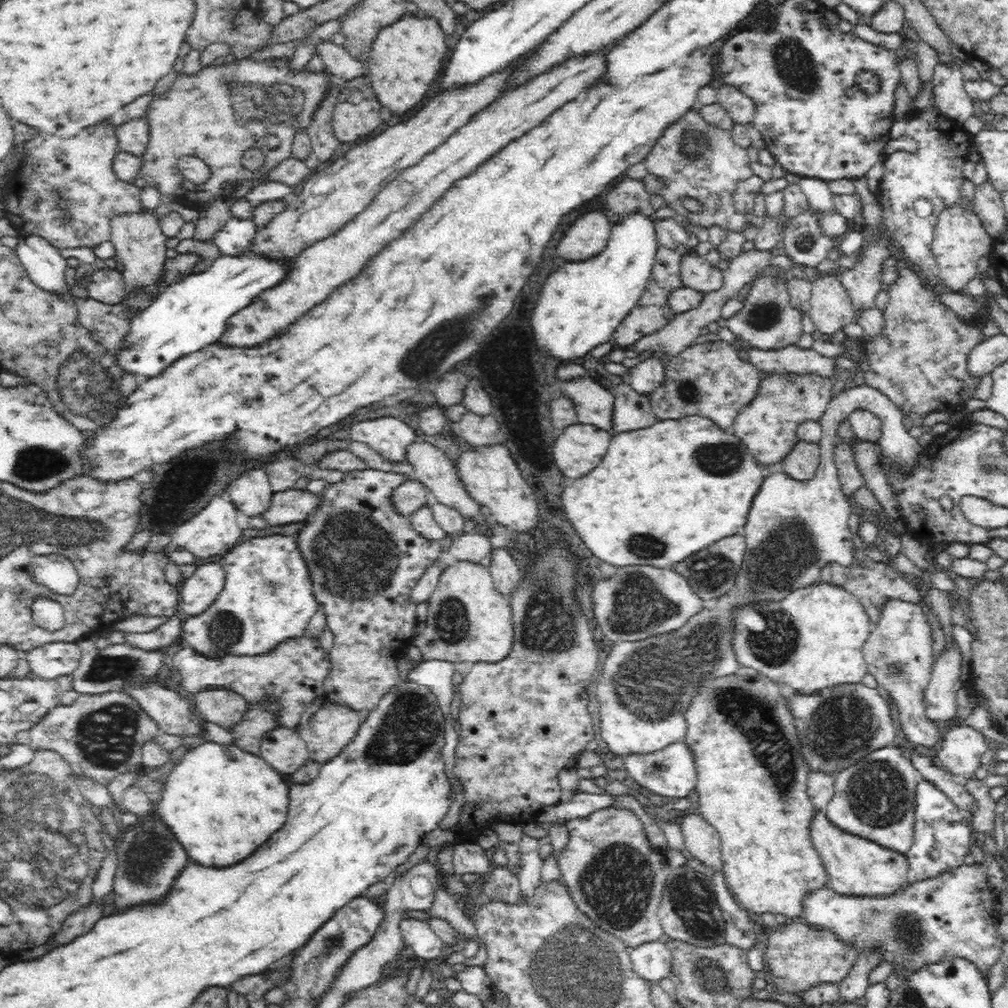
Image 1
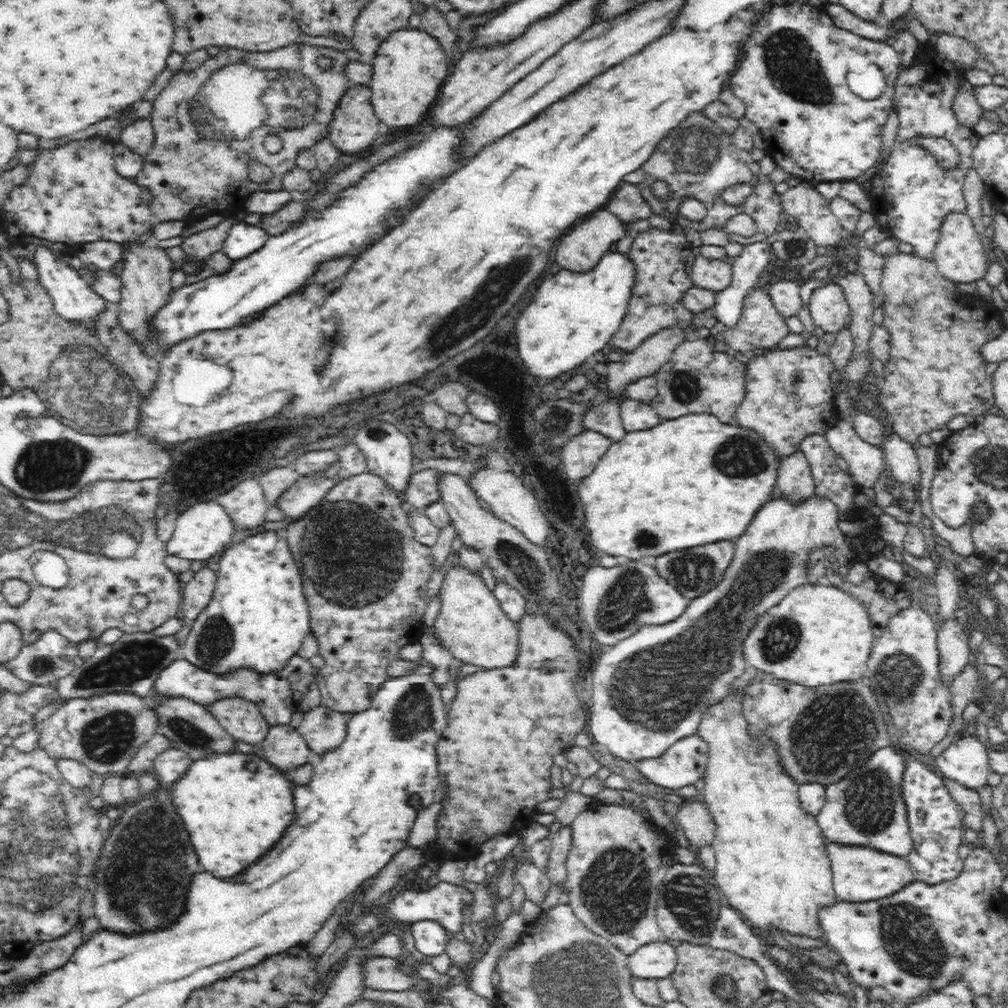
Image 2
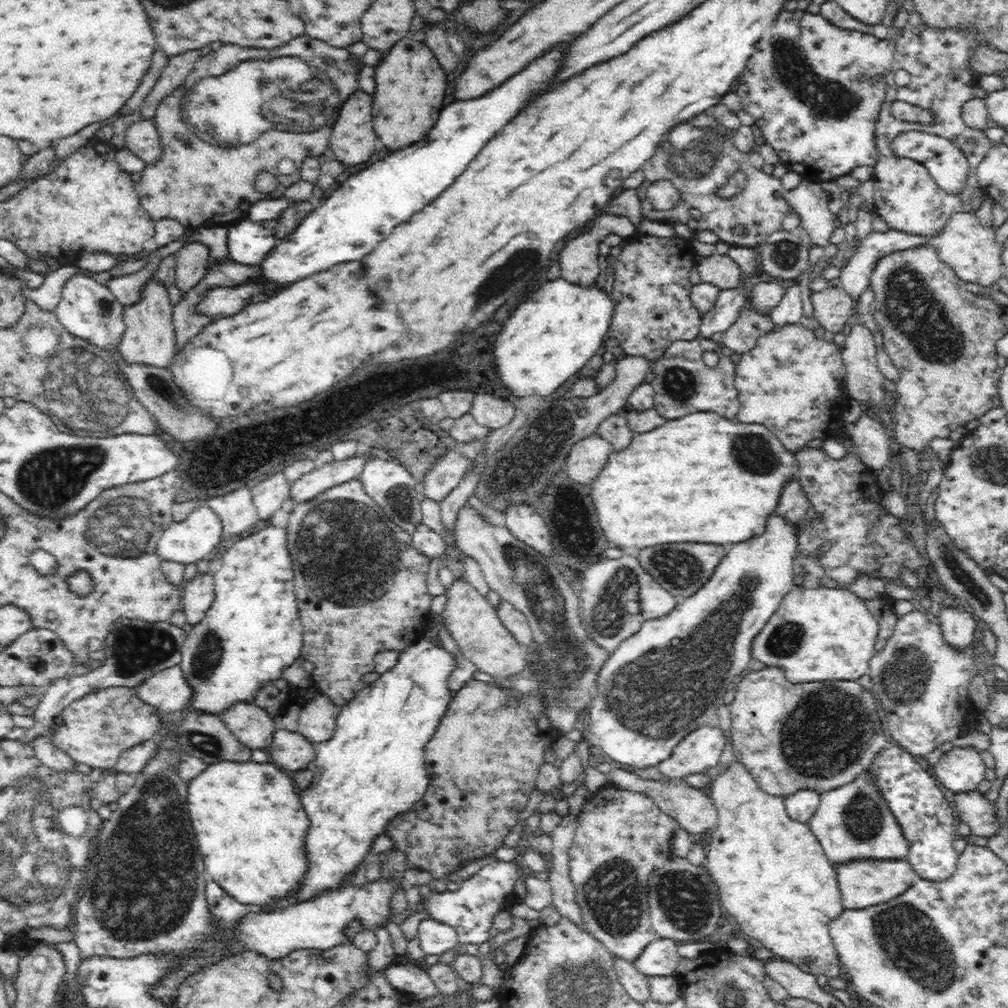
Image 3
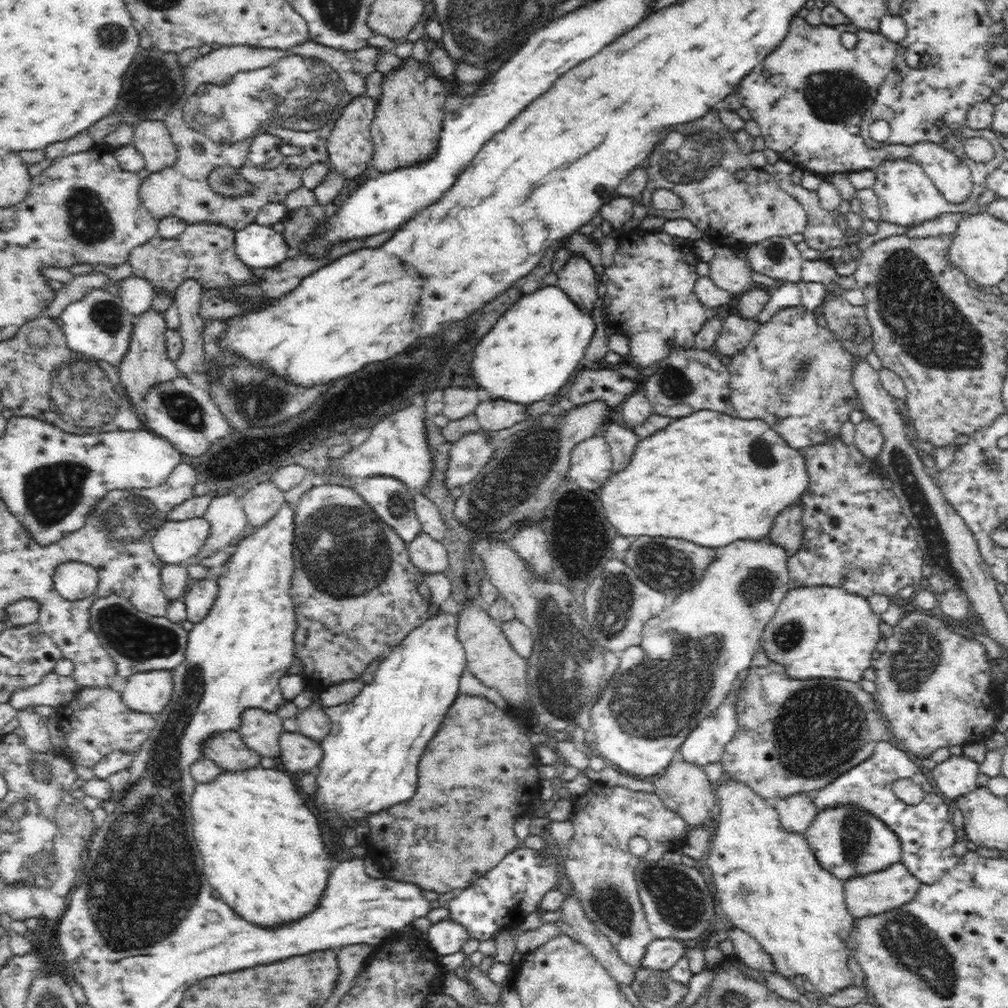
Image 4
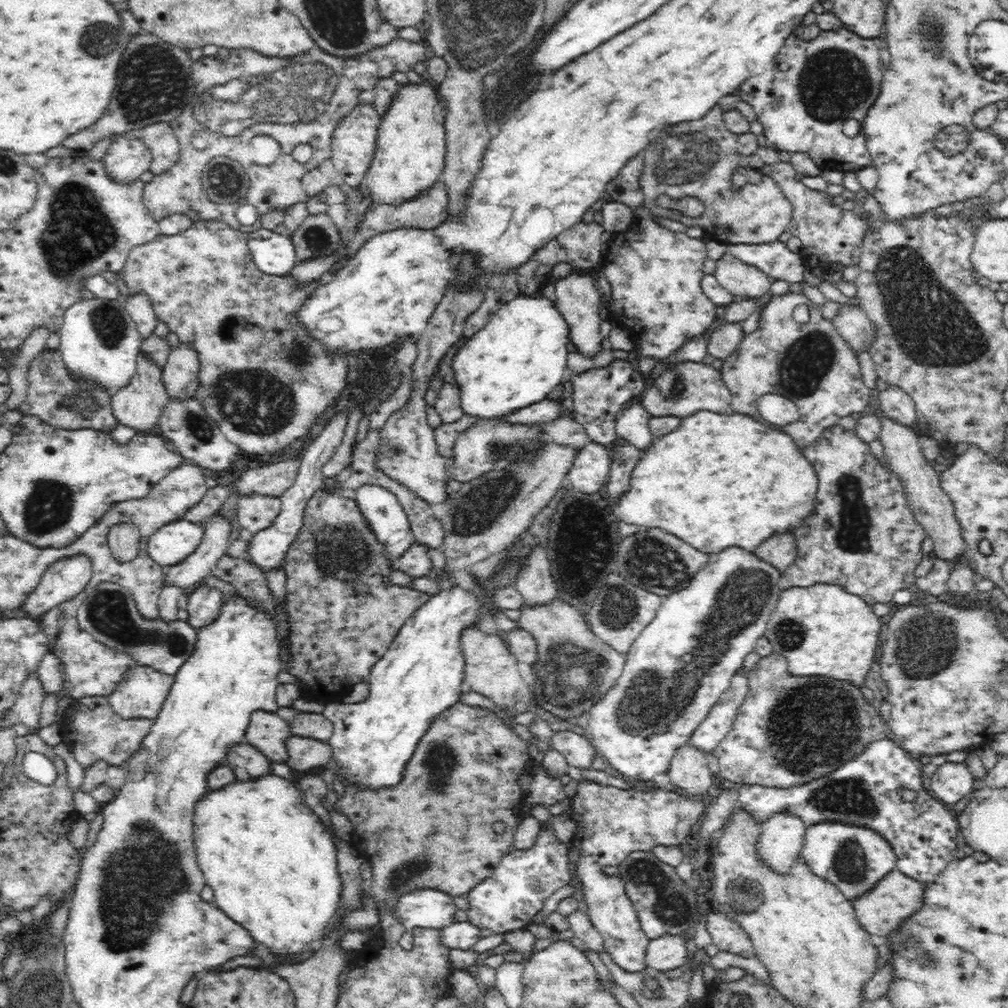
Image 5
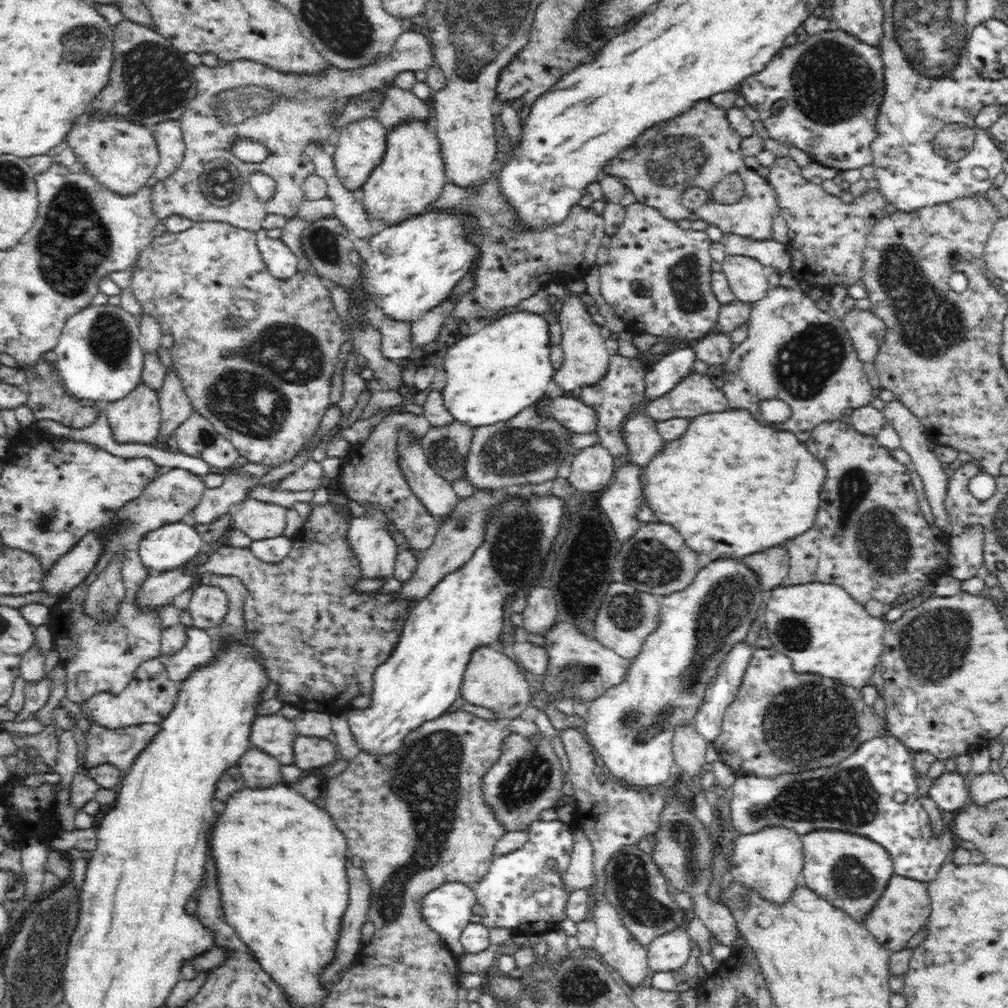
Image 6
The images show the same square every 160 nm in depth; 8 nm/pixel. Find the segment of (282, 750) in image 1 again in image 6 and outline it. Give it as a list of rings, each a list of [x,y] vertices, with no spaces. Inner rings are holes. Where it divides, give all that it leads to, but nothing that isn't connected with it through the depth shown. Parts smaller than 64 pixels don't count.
[[[298,735],[292,743],[293,764],[302,770],[318,768],[335,762],[339,757],[338,749],[326,738]]]

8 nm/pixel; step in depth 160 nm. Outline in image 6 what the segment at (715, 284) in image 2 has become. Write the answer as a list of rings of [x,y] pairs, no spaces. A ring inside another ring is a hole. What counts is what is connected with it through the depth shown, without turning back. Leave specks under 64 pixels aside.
[[[727,254],[721,264],[736,300],[755,303],[772,288],[768,271],[755,258]]]

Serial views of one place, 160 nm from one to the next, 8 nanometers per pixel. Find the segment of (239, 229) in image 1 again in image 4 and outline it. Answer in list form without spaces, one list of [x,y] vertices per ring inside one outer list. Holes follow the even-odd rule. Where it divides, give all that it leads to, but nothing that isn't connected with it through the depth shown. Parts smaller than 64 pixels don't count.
[[[258,223],[234,231],[236,256],[253,270],[272,268],[291,256],[282,234]]]

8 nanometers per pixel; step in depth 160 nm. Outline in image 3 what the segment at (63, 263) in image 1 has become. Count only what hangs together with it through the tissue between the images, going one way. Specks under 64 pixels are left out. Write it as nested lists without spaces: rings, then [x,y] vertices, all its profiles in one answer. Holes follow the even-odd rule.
[[[76,272],[64,281],[61,299],[54,311],[66,331],[70,331],[75,337],[94,343],[98,348],[102,347],[102,349],[112,352],[118,348],[121,334],[125,329],[121,317],[123,307],[123,304],[116,300],[106,285]]]

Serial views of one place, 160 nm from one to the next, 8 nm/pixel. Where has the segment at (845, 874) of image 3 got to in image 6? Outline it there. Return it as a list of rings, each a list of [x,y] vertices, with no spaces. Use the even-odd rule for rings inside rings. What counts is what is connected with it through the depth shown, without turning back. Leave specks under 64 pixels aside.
[[[892,875],[880,898],[864,916],[863,925],[876,941],[890,952],[904,950],[908,942],[925,926],[931,911],[927,883]]]

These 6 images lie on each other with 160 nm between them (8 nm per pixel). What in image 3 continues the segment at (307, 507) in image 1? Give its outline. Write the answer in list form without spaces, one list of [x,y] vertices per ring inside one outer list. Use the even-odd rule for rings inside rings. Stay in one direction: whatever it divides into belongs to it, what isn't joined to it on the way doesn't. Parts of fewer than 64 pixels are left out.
[[[366,452],[361,458],[353,456],[343,461],[332,460],[331,463],[319,465],[313,472],[304,474],[302,478],[291,482],[290,500],[295,505],[305,504],[332,486],[359,479],[368,457],[369,452]]]

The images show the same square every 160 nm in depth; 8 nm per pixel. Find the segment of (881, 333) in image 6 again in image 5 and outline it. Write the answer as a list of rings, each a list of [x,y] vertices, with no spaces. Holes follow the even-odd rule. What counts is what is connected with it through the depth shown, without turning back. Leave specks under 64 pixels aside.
[[[851,302],[842,303],[838,314],[830,321],[835,331],[856,353],[866,350],[873,339],[875,326],[860,305],[852,305]]]

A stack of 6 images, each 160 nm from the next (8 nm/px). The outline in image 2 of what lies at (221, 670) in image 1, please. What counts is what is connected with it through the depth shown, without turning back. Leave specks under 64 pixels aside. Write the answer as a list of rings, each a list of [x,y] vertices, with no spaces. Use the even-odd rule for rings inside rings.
[[[296,653],[279,671],[260,672],[248,667],[236,667],[231,671],[216,673],[193,665],[188,659],[173,660],[160,671],[155,681],[152,696],[184,697],[201,705],[209,705],[226,697],[242,697],[256,703],[258,710],[270,726],[289,725],[294,712],[299,711],[299,702],[308,694],[310,684],[316,682],[318,668],[309,658]]]

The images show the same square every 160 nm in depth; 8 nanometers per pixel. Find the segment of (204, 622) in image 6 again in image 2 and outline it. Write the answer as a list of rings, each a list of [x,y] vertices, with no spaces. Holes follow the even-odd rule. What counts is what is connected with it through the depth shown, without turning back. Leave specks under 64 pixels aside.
[[[202,567],[193,578],[182,585],[180,616],[192,622],[212,600],[218,579],[215,567]]]

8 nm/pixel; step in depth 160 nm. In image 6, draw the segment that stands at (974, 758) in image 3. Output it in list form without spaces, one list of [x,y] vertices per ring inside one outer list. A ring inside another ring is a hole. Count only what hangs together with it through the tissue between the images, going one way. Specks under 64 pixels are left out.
[[[944,771],[933,780],[929,789],[929,797],[936,802],[940,810],[960,810],[970,801],[969,788],[964,782],[964,776],[954,772]]]

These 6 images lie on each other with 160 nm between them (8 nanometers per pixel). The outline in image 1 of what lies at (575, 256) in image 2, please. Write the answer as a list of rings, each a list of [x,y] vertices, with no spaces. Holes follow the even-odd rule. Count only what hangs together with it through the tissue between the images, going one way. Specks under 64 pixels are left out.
[[[588,212],[580,216],[564,232],[564,238],[556,246],[558,254],[570,262],[578,262],[599,253],[606,246],[609,224],[603,212]]]

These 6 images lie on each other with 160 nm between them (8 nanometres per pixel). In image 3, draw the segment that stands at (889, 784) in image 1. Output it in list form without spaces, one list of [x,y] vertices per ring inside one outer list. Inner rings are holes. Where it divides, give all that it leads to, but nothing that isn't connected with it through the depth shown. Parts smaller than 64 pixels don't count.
[[[868,769],[852,782],[824,791],[808,825],[832,864],[859,858],[905,859],[910,850],[910,843],[892,814],[888,799],[876,783],[875,770]]]

